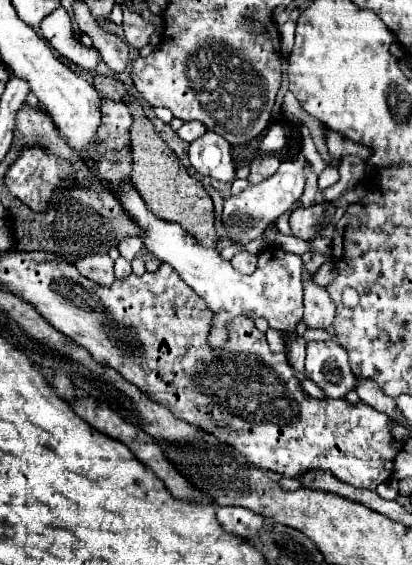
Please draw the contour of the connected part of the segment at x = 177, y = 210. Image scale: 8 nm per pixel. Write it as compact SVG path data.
M132 103L134 123L130 127L130 157L132 157L132 181L146 201L146 205L162 219L176 221L186 233L190 233L200 245L214 248L218 233L214 229L214 207L212 199L198 179L188 175L188 169L176 159L176 155L164 145L164 141L154 133L150 119L142 113L140 105Z

